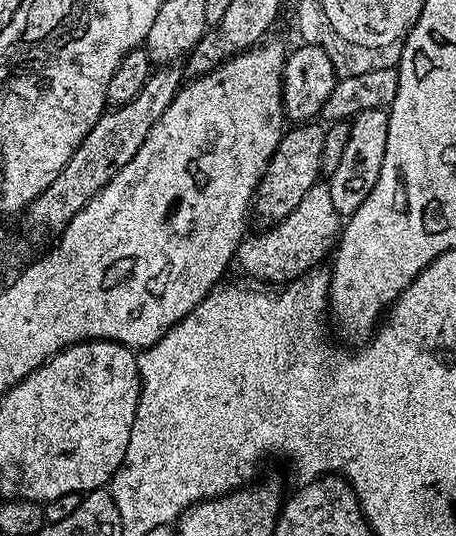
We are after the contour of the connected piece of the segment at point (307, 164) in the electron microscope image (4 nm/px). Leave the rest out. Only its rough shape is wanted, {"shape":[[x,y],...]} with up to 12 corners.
{"shape":[[324,125],[284,131],[257,189],[268,221],[321,176]]}

